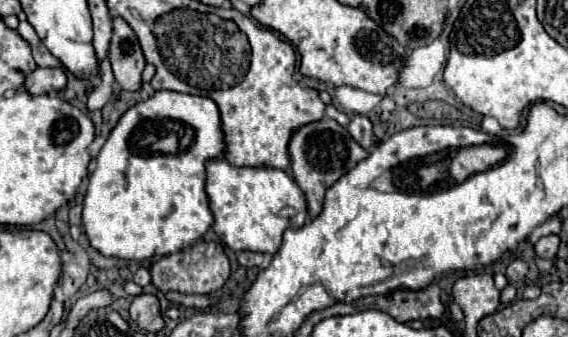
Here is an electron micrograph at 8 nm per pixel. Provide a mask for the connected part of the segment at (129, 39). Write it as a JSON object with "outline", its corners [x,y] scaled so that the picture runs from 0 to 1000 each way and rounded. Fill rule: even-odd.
{"outline":[[[202,47],[199,53],[199,113],[192,131],[192,178],[199,196],[199,226],[217,267],[241,273],[248,267],[248,214],[255,202],[252,148],[231,77]]]}

